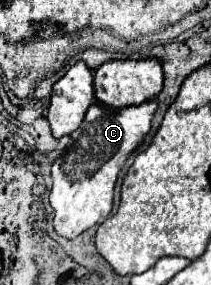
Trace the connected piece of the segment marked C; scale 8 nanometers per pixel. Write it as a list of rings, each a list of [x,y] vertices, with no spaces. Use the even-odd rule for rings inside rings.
[[[155,100],[119,110],[99,102],[89,106],[81,126],[71,134],[71,144],[67,146],[65,158],[57,158],[51,170],[53,188],[49,194],[49,204],[55,210],[53,226],[59,236],[77,238],[81,232],[101,224],[109,216],[119,170],[151,130],[151,118],[155,110]]]

